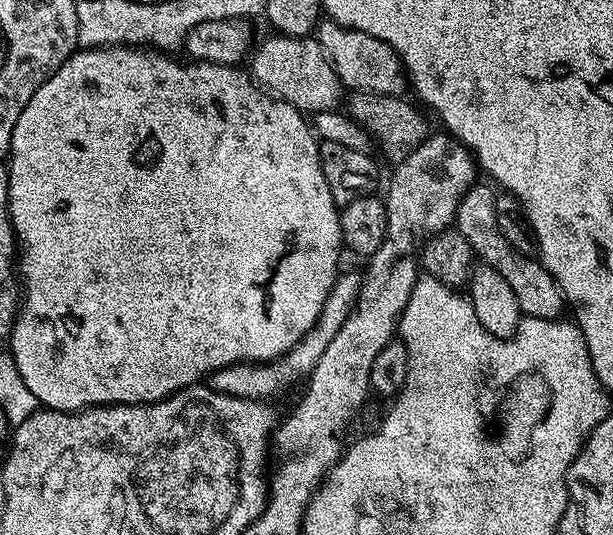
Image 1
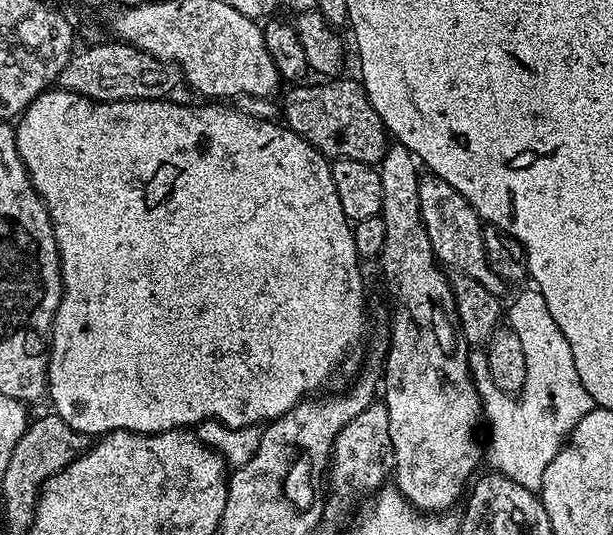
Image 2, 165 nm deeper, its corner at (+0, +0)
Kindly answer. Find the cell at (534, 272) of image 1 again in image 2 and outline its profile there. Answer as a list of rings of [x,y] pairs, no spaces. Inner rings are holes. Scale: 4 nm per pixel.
[[[431,174],[421,175],[418,202],[420,203],[420,217],[437,261],[449,269],[474,278],[474,282],[482,282],[486,290],[503,297],[506,281],[494,272],[486,258],[484,224],[480,215],[470,206],[470,202],[466,202],[466,198],[462,198],[462,194],[458,194],[458,190],[450,186],[450,182],[442,182],[442,178]]]

